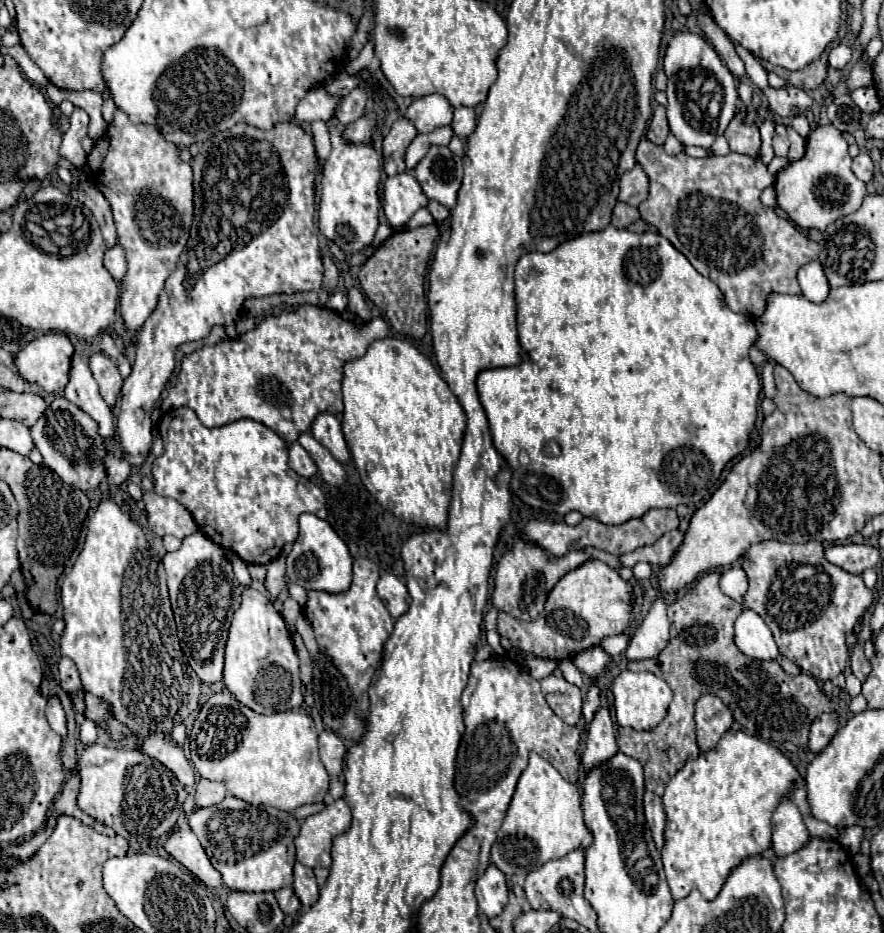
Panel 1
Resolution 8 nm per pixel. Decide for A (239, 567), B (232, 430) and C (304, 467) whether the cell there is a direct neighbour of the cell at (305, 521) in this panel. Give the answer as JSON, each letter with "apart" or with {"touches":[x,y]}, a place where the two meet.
{"A":"apart","B":{"touches":[298,521]},"C":"apart"}

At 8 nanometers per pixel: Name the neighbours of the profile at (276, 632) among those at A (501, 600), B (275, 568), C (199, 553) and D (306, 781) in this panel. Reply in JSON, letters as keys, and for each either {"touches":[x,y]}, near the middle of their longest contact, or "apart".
{"A":"apart","B":{"touches":[268,594]},"C":{"touches":[225,645]},"D":{"touches":[254,710]}}

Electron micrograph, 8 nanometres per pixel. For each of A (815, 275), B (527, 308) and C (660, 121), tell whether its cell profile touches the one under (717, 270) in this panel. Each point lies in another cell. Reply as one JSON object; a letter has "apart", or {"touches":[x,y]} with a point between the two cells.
{"A":{"touches":[798,269]},"B":{"touches":[703,275]},"C":{"touches":[652,141]}}

